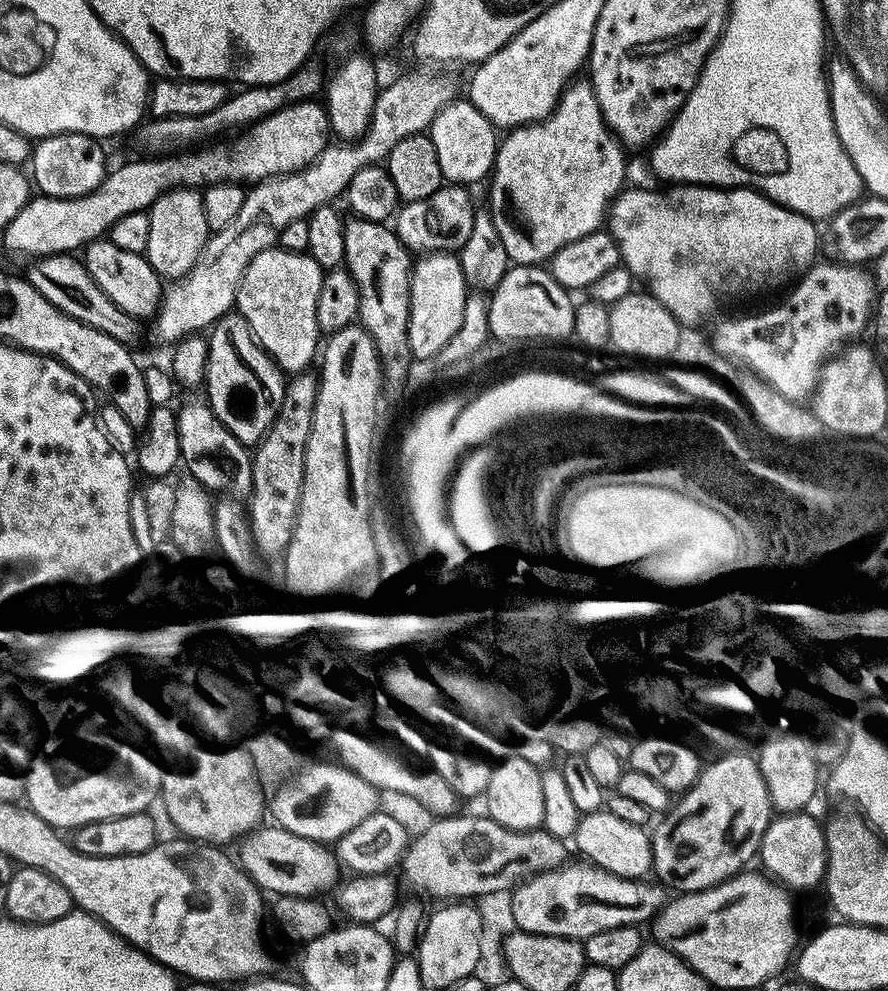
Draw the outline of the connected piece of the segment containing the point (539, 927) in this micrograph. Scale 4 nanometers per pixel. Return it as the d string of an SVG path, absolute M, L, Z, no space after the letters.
M569 862L563 868L525 879L512 892L519 931L583 942L605 930L644 926L647 920L655 921L669 903L669 893L659 883L623 880L595 864L579 863Z

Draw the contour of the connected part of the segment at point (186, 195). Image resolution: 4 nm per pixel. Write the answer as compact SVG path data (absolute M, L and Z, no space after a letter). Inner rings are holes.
M181 189L163 196L149 211L151 218L150 246L147 257L159 275L166 280L180 280L195 268L196 261L203 252L208 239L204 234L212 234L210 226L204 226L206 222L203 195L193 189Z

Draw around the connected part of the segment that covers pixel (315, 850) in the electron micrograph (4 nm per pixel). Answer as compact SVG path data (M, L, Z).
M279 826L268 827L261 827L239 845L240 864L244 867L241 869L257 888L265 893L273 892L273 897L276 898L281 896L320 898L323 897L323 892L331 893L341 883L342 865L335 851L327 843L300 838L297 834L288 833Z

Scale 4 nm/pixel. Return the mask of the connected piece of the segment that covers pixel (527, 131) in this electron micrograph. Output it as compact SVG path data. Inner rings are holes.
M577 79L568 85L565 89L555 112L545 118L539 123L529 124L527 127L520 127L518 129L509 131L508 136L503 137L502 143L499 145L496 153L496 167L494 175L490 180L490 190L497 194L497 207L493 214L493 222L496 225L497 234L499 236L499 247L504 247L506 255L512 259L511 263L516 266L544 266L561 252L566 246L570 246L574 242L578 242L582 238L586 238L590 234L601 231L605 227L606 221L610 216L610 209L612 201L625 191L628 180L628 156L623 144L620 143L612 129L608 127L602 114L602 107L600 107L596 92L592 89L591 83L587 79Z

